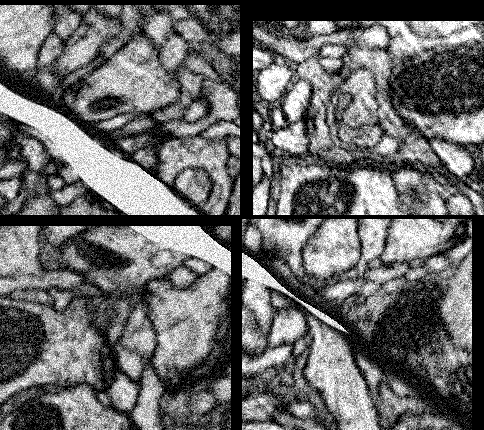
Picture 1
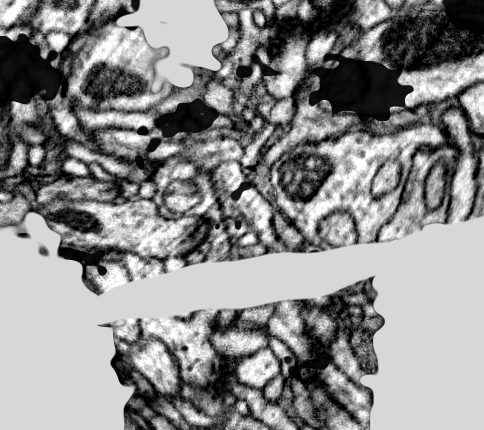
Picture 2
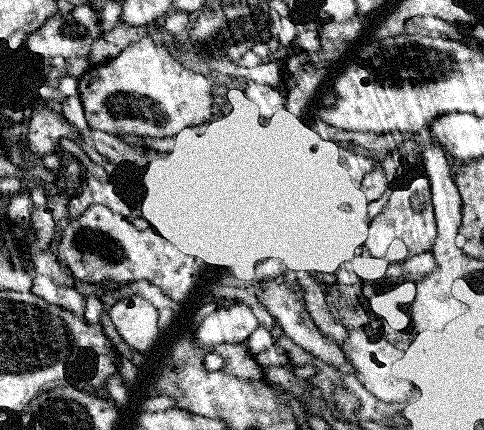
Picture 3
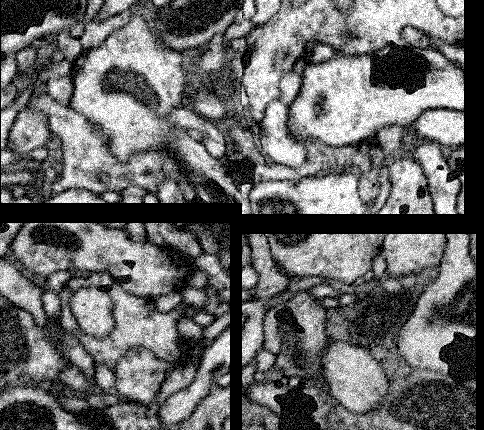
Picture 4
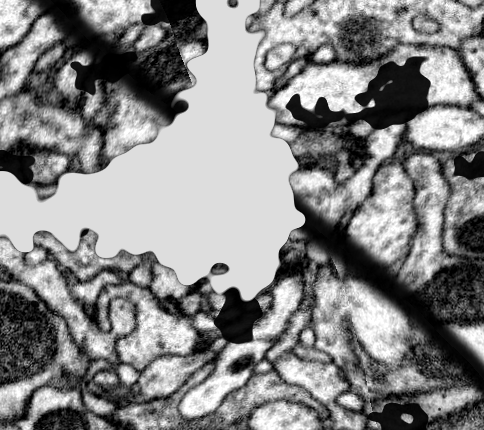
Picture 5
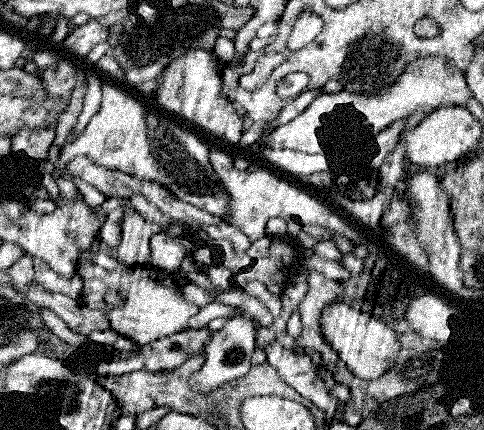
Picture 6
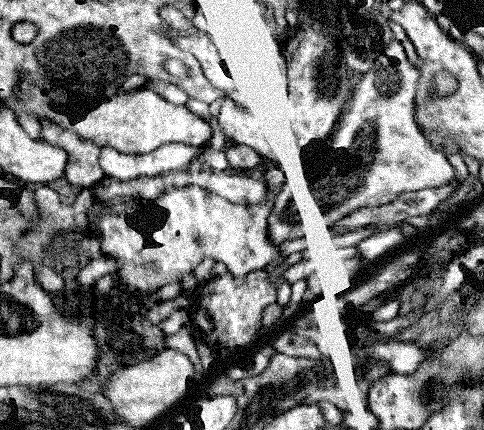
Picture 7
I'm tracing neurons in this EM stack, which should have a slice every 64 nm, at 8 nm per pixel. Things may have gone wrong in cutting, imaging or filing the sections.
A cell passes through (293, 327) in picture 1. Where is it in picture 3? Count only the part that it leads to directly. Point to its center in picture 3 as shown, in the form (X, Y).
(233, 326)

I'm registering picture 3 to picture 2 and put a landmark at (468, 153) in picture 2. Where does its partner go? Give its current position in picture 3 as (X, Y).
(448, 180)

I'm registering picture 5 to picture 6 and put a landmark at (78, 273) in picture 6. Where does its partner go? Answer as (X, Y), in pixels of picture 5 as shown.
(93, 285)

